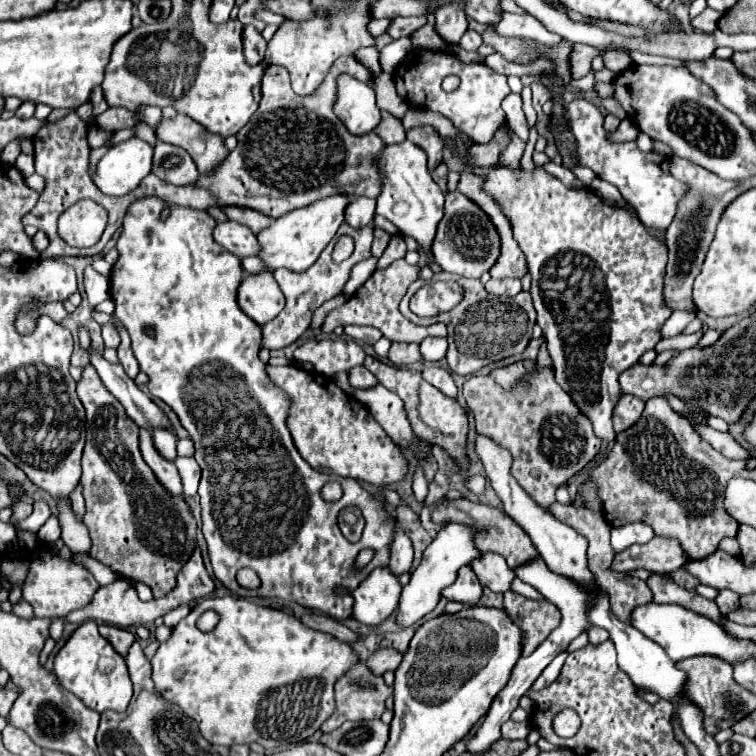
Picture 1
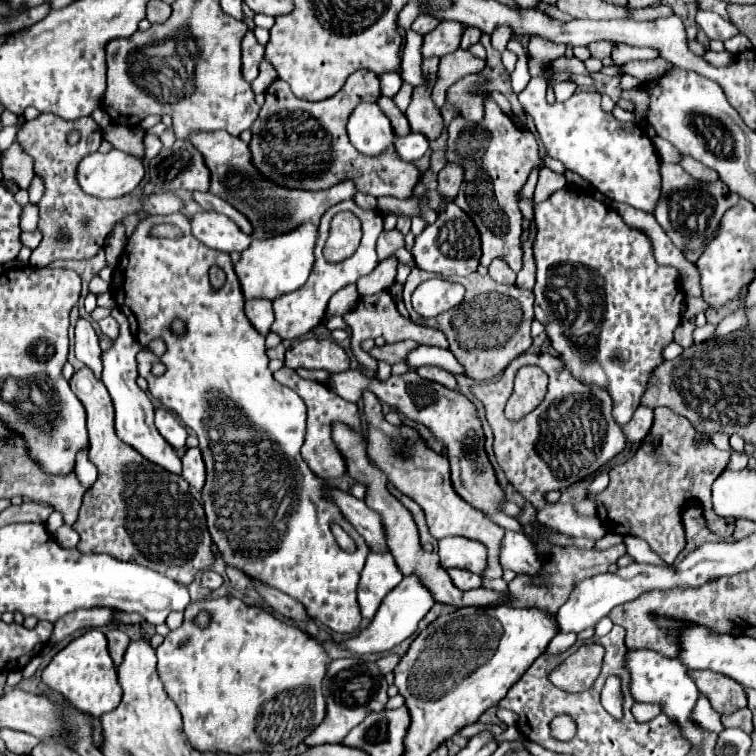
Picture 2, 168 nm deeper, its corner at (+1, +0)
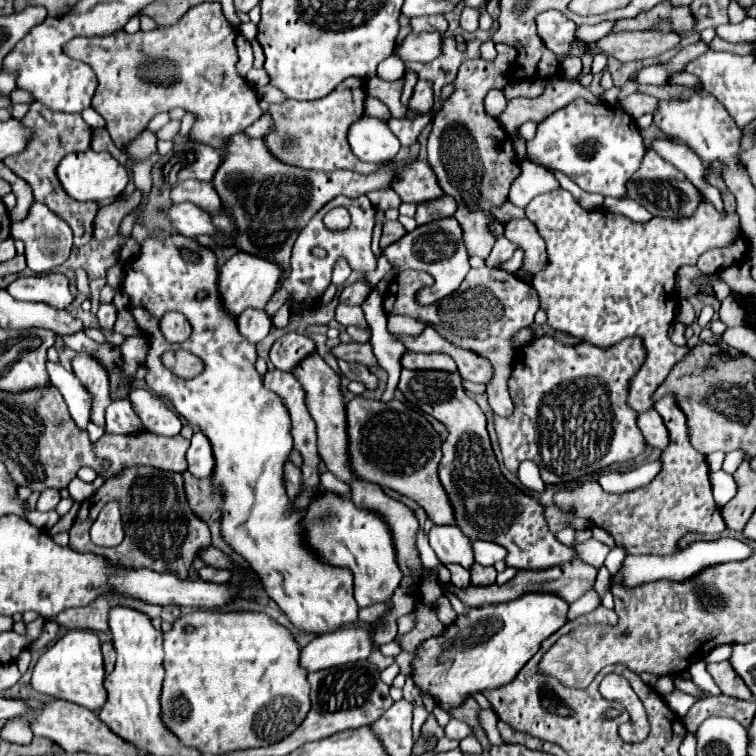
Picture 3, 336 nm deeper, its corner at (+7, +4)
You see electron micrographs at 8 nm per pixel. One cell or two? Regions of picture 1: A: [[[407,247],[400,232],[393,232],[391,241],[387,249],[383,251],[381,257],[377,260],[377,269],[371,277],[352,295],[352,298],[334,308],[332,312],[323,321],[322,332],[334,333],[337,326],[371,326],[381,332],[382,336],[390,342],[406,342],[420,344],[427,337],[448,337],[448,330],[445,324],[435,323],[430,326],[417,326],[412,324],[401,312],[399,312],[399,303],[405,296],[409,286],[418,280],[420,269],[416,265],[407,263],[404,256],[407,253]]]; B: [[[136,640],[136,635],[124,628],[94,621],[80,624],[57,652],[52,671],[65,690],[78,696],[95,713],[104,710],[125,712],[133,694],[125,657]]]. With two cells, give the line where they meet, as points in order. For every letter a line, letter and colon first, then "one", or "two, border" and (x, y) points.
A: two, border (403, 259), (399, 258), (382, 270), (376, 271)
B: two, border (98, 624), (98, 631), (124, 657)

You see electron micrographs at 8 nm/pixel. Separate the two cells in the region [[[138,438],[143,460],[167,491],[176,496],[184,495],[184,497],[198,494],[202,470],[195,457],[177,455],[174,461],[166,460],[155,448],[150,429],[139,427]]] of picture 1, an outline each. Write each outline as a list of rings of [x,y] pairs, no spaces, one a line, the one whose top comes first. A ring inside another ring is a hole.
[[[139,427],[139,448],[143,460],[155,473],[165,489],[171,494],[179,496],[183,493],[183,483],[174,461],[166,460],[155,448],[150,429]]]
[[[175,457],[174,464],[179,471],[183,483],[184,497],[195,496],[198,494],[198,486],[202,476],[201,467],[197,464],[195,457]]]

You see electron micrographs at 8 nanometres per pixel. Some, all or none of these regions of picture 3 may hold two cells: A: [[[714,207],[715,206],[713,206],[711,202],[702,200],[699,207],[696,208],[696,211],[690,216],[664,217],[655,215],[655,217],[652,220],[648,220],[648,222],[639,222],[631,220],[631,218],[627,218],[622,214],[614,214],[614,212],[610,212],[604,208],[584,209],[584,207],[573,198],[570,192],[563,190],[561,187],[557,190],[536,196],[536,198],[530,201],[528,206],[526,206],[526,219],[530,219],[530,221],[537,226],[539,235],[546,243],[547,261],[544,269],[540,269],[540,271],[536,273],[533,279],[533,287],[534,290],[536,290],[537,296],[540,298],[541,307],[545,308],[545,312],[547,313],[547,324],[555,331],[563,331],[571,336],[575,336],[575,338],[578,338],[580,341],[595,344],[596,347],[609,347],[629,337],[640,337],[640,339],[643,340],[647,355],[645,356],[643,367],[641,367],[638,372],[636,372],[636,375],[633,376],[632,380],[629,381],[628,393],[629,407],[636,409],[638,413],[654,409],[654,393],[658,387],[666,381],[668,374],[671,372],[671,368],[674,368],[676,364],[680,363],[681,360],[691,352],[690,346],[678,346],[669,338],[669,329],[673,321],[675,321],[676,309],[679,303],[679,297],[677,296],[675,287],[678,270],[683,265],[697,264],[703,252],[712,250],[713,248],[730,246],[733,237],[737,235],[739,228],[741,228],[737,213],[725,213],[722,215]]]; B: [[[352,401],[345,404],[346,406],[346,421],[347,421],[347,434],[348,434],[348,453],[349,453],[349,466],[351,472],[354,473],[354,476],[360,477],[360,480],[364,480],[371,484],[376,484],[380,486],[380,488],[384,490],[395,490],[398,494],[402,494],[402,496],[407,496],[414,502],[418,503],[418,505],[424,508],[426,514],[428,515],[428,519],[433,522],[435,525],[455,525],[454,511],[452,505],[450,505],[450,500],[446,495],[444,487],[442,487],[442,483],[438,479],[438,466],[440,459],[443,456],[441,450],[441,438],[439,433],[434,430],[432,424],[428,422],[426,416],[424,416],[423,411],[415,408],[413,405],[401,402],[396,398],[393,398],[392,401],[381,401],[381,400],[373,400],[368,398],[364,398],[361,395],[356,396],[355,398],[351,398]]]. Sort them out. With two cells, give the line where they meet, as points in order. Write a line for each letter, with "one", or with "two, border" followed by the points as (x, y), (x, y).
A: one
B: one

